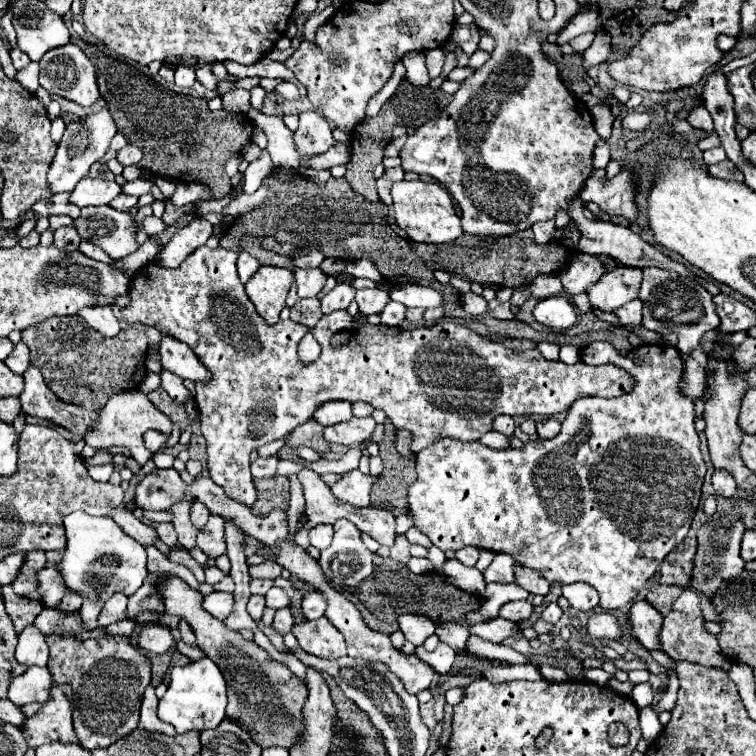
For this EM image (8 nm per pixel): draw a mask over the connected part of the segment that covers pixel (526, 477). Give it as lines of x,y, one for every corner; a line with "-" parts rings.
592,341
582,349
582,361
594,366
607,363
620,365
628,373
634,375
636,387
632,389
632,393
616,397
616,399
598,399
598,397
576,399
574,405
568,409
568,415
562,423
562,431
554,439
548,439
548,441
538,439
538,441
526,443
524,449
510,447
504,451
496,451
496,449
484,447
478,441
472,441
472,443
454,441
454,439
436,441
430,447
426,447
424,451
420,451
416,457
418,479
408,489
408,501
410,501
410,511
414,515
414,521
416,521
416,529
420,529
424,535
428,535
430,541
436,547
440,547
442,551
448,551
448,549
458,551
464,545
474,545
478,549
488,549
494,553
500,553
500,551
510,553
516,563
522,563
530,569
536,569
550,583
554,583
554,581
560,581
560,583
586,581
586,583
590,583
600,593
600,607
612,611
612,609
620,609
626,603
634,601
638,597
638,591
656,573
660,563
664,561
664,557
676,545
680,545
684,541
684,537
688,535
692,517
694,517
698,501
700,501
700,487
702,487
702,481
706,475
706,465
704,465
704,459
700,453
698,433
694,431
694,403
690,399
684,399
678,391
678,383
680,383
682,371
684,371
684,361
682,361
676,347
666,345
666,343
662,347
660,345
642,345
634,353
620,355
616,351
616,347
610,343

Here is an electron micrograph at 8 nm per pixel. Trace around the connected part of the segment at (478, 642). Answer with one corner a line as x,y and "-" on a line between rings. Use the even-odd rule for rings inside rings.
474,635
468,637
468,641
466,641
466,653
472,653
472,655
484,657
484,659
498,659
498,661
506,661
506,663
532,663
532,659
514,651
512,647
506,647
500,643
490,643
490,641
484,641

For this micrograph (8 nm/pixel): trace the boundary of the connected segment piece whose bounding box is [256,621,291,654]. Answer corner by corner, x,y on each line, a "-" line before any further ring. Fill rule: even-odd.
256,621
257,627
264,632
266,636
270,639
271,643
276,647
276,649
283,654
291,654
288,649
283,645
283,636
278,632
274,631
272,627
265,626
261,621

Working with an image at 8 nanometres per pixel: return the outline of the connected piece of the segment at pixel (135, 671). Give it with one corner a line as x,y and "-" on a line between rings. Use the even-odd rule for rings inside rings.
62,635
62,637
46,637
46,643
50,647
48,669
52,671
54,683
56,685
72,683
74,687
74,693
72,693
72,699
76,699
74,731
82,747
88,747
90,751
96,747
110,747
118,739
132,733
138,723
144,689
150,685
150,659
140,651
140,647
130,637
122,637
122,635
104,635
96,639

